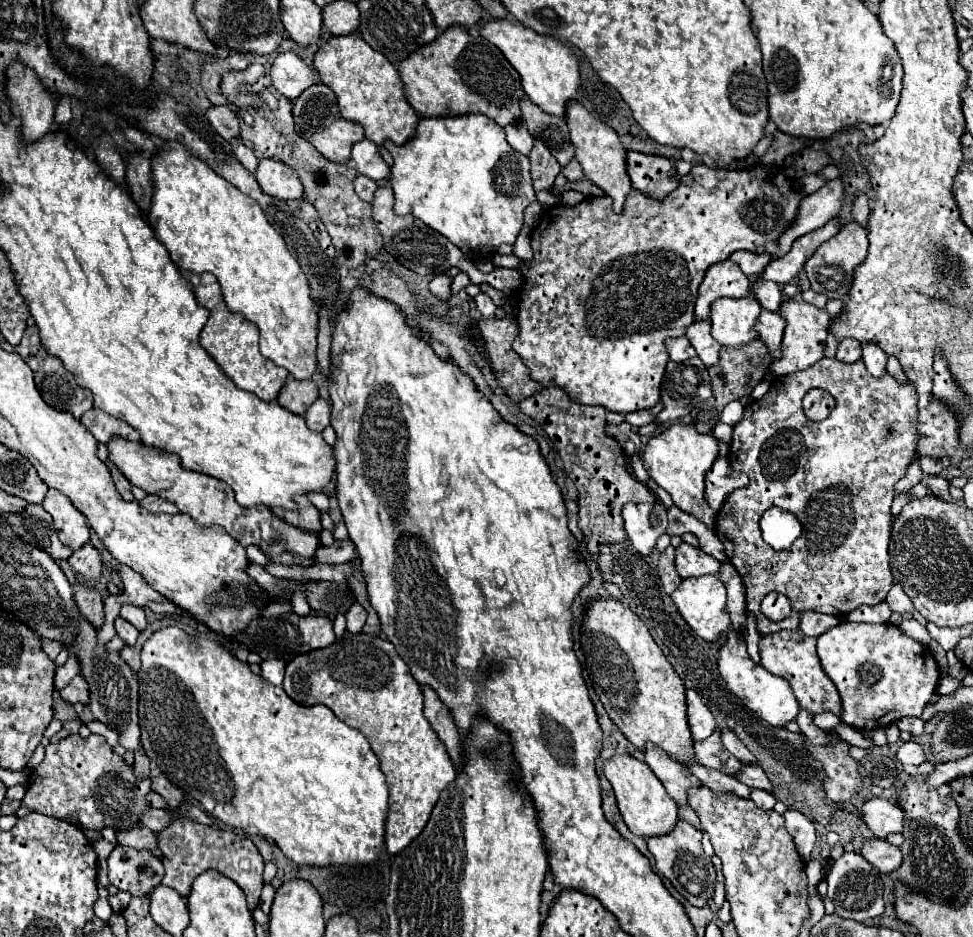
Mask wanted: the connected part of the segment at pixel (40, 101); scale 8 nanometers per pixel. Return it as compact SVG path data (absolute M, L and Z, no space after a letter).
M12 63L6 75L10 111L22 121L20 131L24 143L36 143L50 133L56 99L54 95L48 95L44 87L40 87L36 75L32 75L32 71L28 71L28 67L24 67L22 63Z

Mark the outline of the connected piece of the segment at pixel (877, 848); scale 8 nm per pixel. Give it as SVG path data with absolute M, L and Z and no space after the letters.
M870 839L862 843L860 853L880 871L880 873L892 873L900 869L902 865L902 853L898 847L890 845L884 839Z

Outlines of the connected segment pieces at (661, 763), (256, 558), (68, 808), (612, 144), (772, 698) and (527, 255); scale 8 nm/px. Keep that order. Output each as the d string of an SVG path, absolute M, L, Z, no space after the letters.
M648 743L648 747L646 747L646 763L654 771L654 775L664 783L670 797L682 807L688 805L688 793L686 791L692 787L702 787L698 777L692 775L688 767L670 759L654 743Z
M250 545L246 551L248 551L248 557L250 557L250 561L252 561L252 563L264 565L264 567L272 563L272 561L270 561L270 557L268 557L260 547L256 547L256 545Z
M70 735L60 743L46 747L44 761L30 775L22 807L92 831L102 831L104 827L128 831L138 825L140 815L148 809L146 795L150 791L152 781L148 777L140 779L134 773L134 765L128 765L118 753L114 753L104 737L90 735L88 739L82 739Z
M572 101L568 105L568 111L566 111L566 121L568 121L568 129L570 129L570 141L574 143L576 147L576 159L580 161L582 169L584 169L584 175L594 183L598 185L606 195L610 195L614 199L614 205L612 209L616 213L624 211L624 203L626 203L626 197L628 193L632 191L632 181L630 181L630 175L628 175L628 169L626 169L626 149L624 145L620 143L620 137L618 133L602 123L600 119L596 119L584 105L580 105L578 101Z
M730 631L726 637L726 643L720 647L718 653L718 671L726 681L726 687L738 695L738 699L754 713L758 713L762 719L766 719L770 725L786 725L788 721L796 719L800 707L796 703L796 697L792 695L792 687L786 679L780 679L772 673L768 673L760 663L754 663L746 651L746 641L740 631Z
M522 227L516 243L514 243L514 253L526 261L532 261L534 253L532 253L532 247L530 247L530 227Z

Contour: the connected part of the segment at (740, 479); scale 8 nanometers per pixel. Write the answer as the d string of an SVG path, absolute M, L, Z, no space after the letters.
M718 457L710 469L710 473L706 475L706 499L708 505L718 511L724 503L724 499L738 487L746 487L748 485L748 477L746 475L738 475L732 471L730 463L726 457Z

